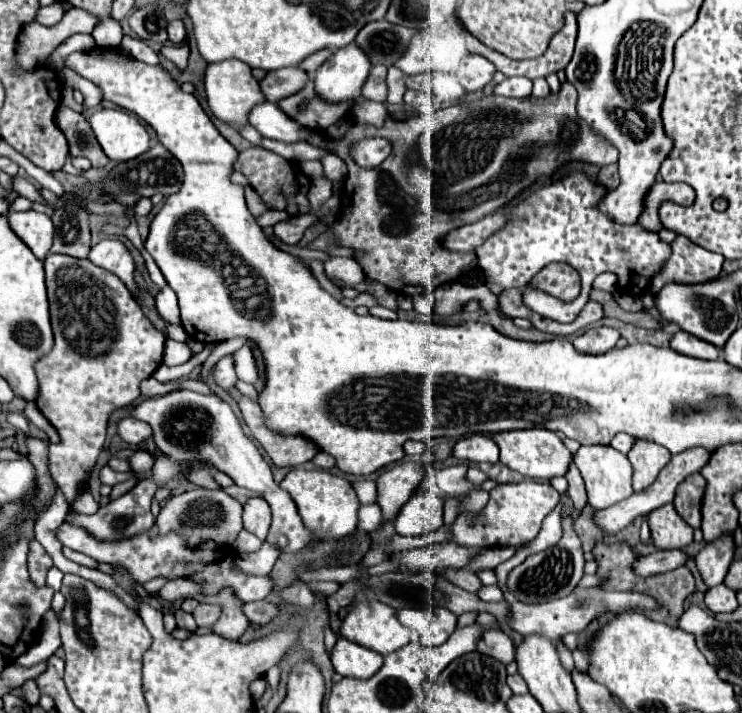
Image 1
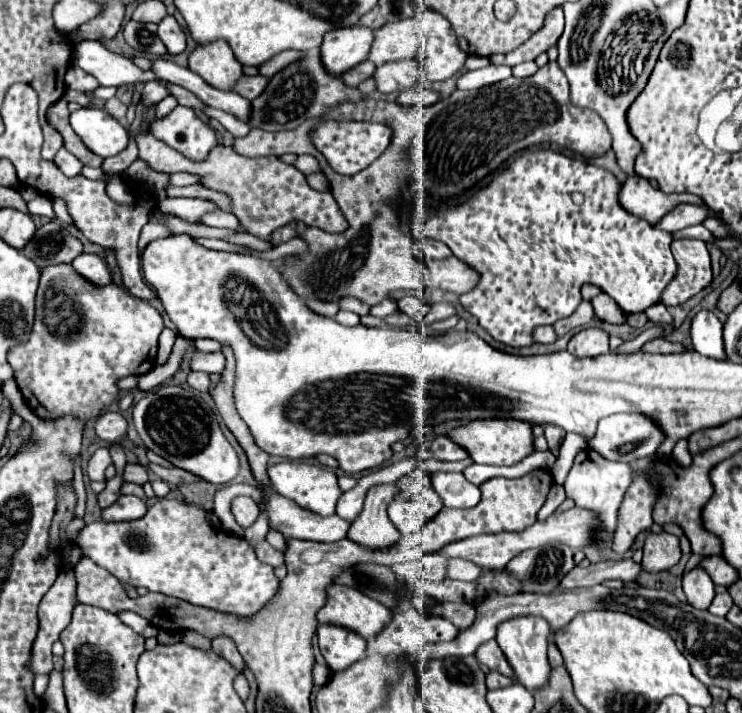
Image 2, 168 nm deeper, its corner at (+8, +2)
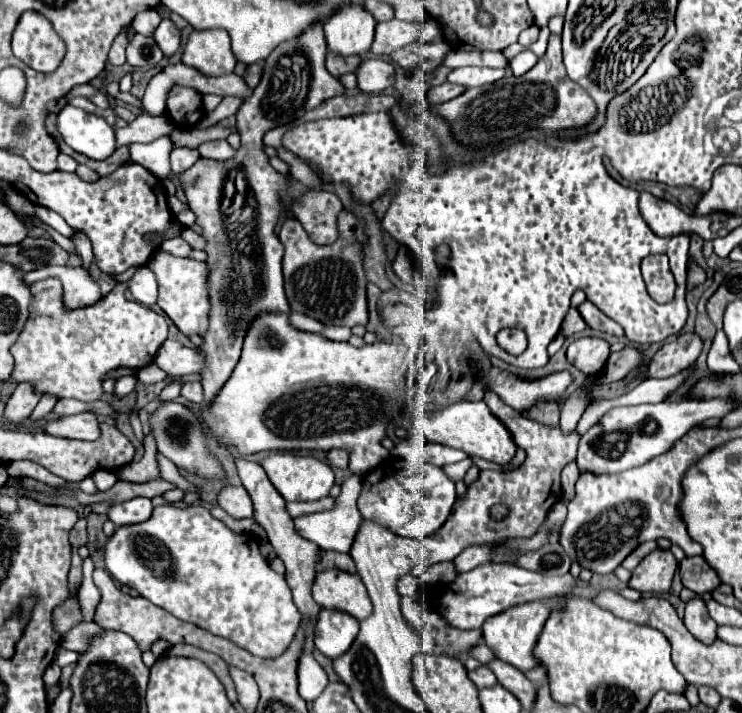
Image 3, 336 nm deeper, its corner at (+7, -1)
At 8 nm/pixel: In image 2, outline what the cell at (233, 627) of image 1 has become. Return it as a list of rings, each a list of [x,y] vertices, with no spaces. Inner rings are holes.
[[[226,635],[216,637],[216,639],[212,641],[212,649],[214,649],[220,657],[224,657],[226,661],[230,661],[236,669],[244,669],[244,659],[242,659],[242,655],[238,653],[238,649],[234,647],[234,641],[230,641],[230,637],[226,637]]]

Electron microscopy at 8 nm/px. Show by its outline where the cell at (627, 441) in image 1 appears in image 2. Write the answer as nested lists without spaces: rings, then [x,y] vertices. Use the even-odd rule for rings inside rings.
[[[612,415],[598,423],[598,431],[590,441],[590,449],[610,461],[634,461],[654,455],[662,443],[660,429],[644,415]],[[632,445],[632,451],[620,453],[620,447]]]

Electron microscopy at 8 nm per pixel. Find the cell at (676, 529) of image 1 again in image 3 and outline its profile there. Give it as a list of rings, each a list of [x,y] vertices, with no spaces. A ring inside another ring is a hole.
[[[655,550],[651,552],[641,564],[633,570],[629,588],[637,592],[651,592],[651,594],[665,594],[671,588],[673,574],[677,570],[677,560],[669,550]]]

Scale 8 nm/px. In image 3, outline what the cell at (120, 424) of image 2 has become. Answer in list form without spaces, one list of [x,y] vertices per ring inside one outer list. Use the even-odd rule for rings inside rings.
[[[75,414],[75,416],[59,416],[49,420],[43,430],[51,436],[71,438],[71,440],[87,440],[87,432],[99,432],[99,422],[93,414]]]

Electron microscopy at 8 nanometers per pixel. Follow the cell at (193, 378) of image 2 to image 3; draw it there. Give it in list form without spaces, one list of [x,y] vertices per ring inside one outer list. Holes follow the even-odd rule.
[[[185,382],[181,388],[181,396],[187,398],[189,402],[201,404],[203,402],[203,388],[199,382]]]

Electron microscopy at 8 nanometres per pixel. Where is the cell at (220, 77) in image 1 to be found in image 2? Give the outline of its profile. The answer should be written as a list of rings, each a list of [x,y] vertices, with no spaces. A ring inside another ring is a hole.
[[[226,41],[198,45],[192,51],[188,63],[190,71],[198,73],[208,85],[214,85],[222,91],[232,91],[236,81],[244,75],[242,65],[236,61]]]

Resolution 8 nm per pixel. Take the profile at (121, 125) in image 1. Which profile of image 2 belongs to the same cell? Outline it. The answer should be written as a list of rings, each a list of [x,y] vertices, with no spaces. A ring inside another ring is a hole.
[[[82,107],[70,115],[70,125],[84,141],[84,145],[100,157],[114,157],[122,153],[130,143],[124,125],[120,125],[104,109]]]

